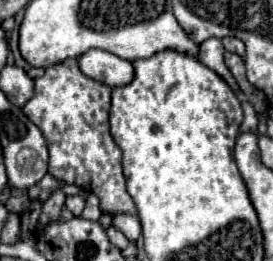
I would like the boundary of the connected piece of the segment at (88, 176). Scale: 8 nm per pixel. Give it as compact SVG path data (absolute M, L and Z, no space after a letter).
M68 58L58 66L46 68L44 76L36 80L34 96L26 102L22 110L48 140L48 174L66 184L76 184L86 192L96 194L100 198L100 210L110 216L138 216L136 204L126 190L122 174L122 150L114 144L106 126L110 92L110 86L88 78L80 70L78 58Z

